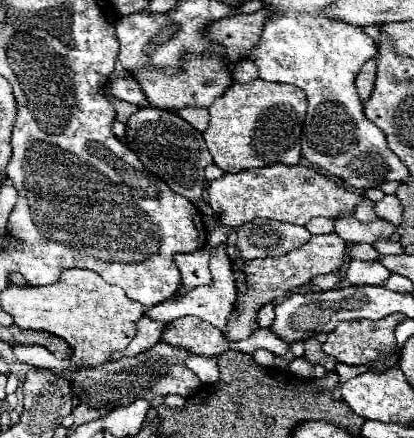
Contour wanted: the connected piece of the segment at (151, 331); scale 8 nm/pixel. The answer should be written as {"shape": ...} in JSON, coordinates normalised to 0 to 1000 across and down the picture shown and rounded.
{"shape":[[[343,721],[343,726],[333,731],[329,767],[319,772],[314,790],[304,790],[304,799],[285,799],[285,804],[266,808],[266,822],[290,822],[295,813],[329,813],[329,808],[338,808],[343,799],[372,790],[372,785],[386,776],[386,763],[391,763],[396,749],[401,749],[396,735],[372,735],[372,731]]]}

